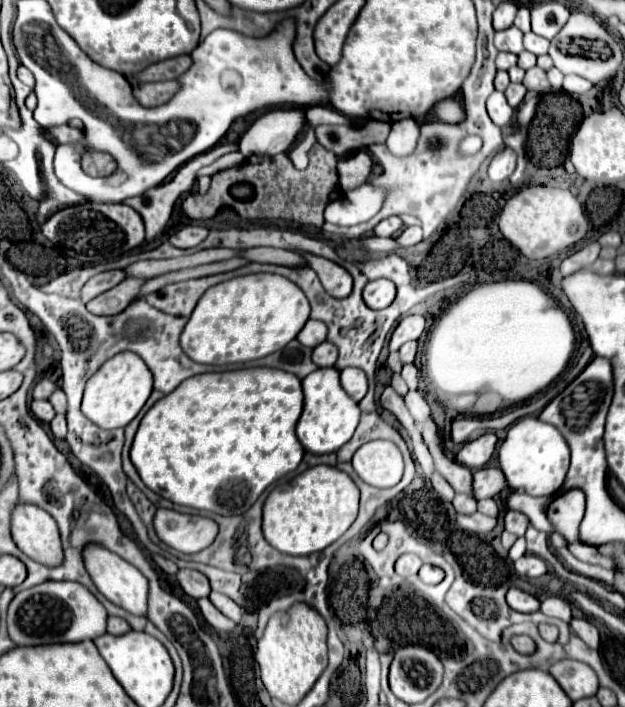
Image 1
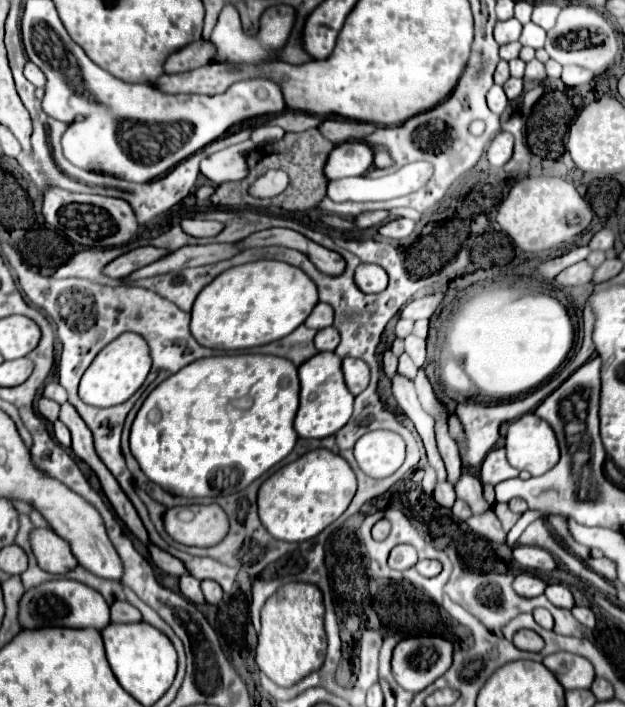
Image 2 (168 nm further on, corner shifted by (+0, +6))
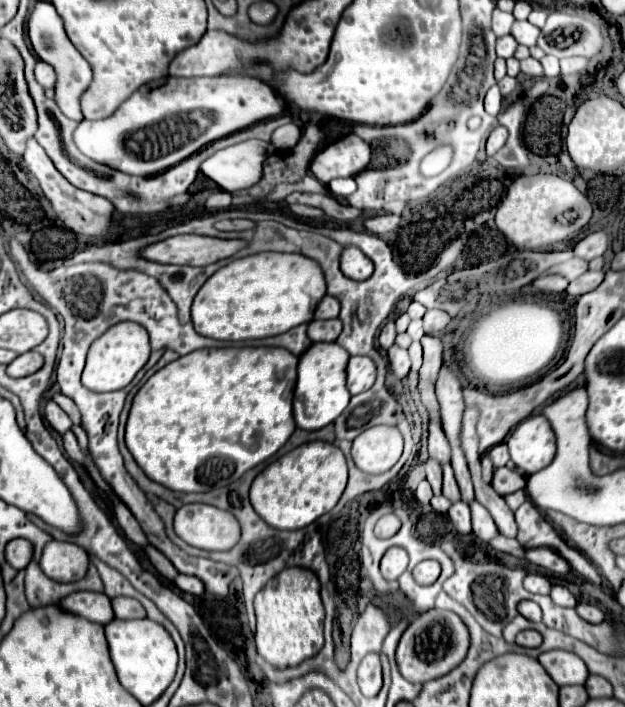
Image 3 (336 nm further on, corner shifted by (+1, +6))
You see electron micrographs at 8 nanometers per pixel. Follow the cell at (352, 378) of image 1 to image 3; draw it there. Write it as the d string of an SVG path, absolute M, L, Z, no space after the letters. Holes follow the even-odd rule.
M351 356L347 366L347 388L351 394L365 392L375 382L375 364L367 356Z

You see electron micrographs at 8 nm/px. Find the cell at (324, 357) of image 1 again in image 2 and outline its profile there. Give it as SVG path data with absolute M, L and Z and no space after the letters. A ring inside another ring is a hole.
M330 326L328 330L320 330L316 334L316 338L314 338L314 344L316 344L316 348L320 352L324 352L324 350L332 352L332 350L336 350L338 342L340 342L340 334L338 334L338 330L334 326Z

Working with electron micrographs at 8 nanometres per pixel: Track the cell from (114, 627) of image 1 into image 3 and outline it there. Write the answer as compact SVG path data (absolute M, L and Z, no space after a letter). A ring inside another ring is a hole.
M117 596L111 600L113 604L113 612L115 612L115 618L121 618L121 620L129 620L129 618L145 618L145 610L143 606L133 600L133 598L127 598L127 596Z

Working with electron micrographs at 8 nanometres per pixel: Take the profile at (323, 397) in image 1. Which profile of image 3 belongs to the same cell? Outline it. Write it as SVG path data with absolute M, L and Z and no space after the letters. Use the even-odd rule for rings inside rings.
M335 342L311 344L307 352L301 354L297 366L297 388L293 398L293 416L299 428L303 430L321 430L327 424L335 422L349 404L349 390L345 386L345 368L349 354L345 348L339 348Z

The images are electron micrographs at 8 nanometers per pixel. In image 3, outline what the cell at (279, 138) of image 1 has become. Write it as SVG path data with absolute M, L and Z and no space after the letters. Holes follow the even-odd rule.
M285 124L285 126L279 126L273 136L271 136L271 144L277 148L277 150L289 150L297 144L301 136L301 130L295 126L295 124Z

